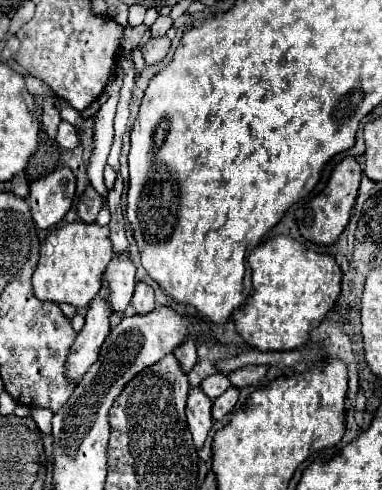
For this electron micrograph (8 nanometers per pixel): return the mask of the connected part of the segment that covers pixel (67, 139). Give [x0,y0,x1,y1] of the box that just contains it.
[57,122,79,150]

